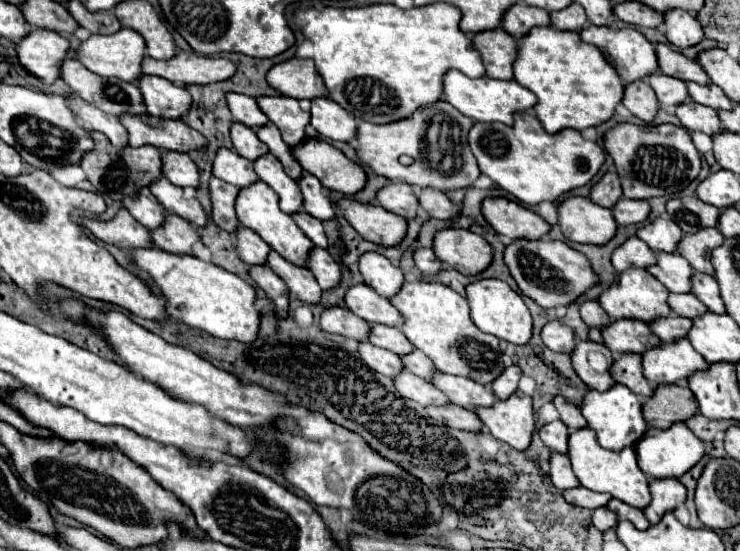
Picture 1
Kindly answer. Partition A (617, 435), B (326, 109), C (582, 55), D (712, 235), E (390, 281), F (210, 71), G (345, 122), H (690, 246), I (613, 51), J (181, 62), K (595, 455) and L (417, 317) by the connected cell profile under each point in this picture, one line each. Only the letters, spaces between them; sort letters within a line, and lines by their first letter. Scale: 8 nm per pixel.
A
B G
C
D H
E
F J
I
K
L

